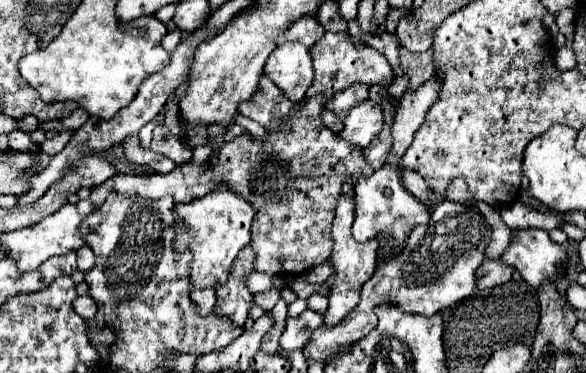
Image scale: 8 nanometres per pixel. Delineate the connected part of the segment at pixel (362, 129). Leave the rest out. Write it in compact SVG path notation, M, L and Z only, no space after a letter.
M363 101L347 113L343 123L343 131L337 135L351 145L359 145L363 149L371 143L379 129L383 129L383 113L379 113L379 109L371 105L371 101Z

